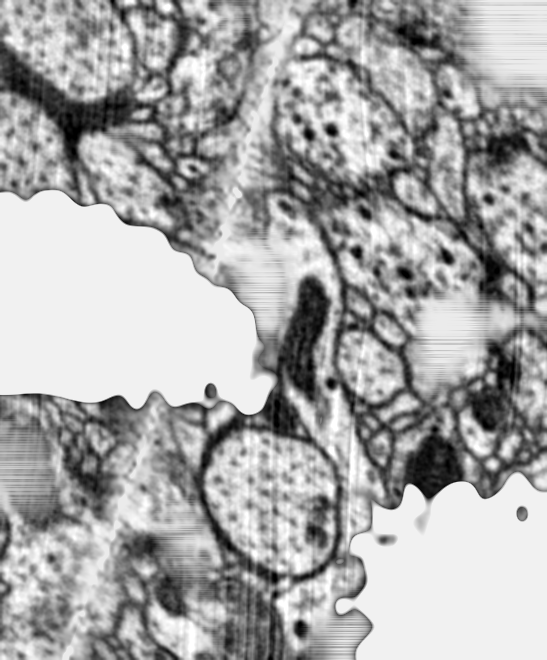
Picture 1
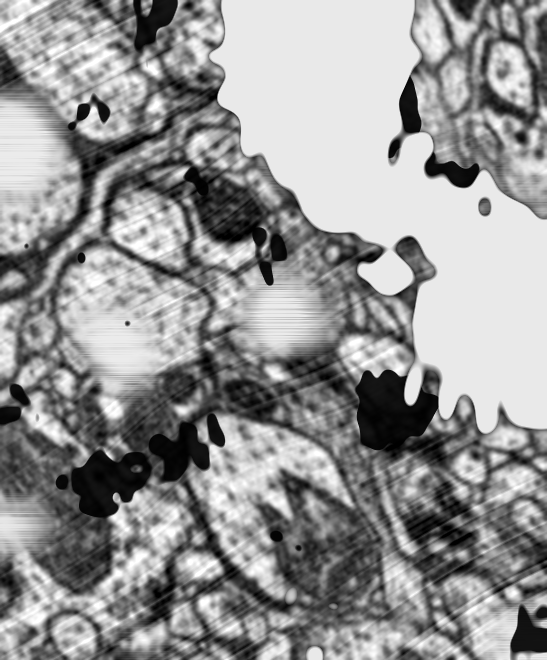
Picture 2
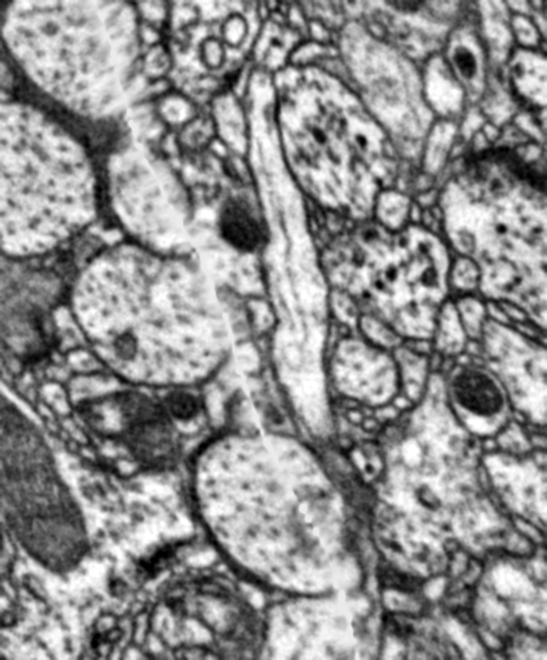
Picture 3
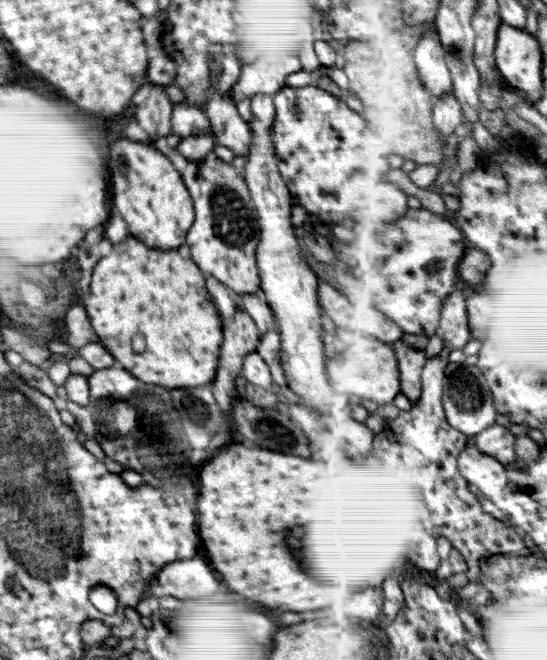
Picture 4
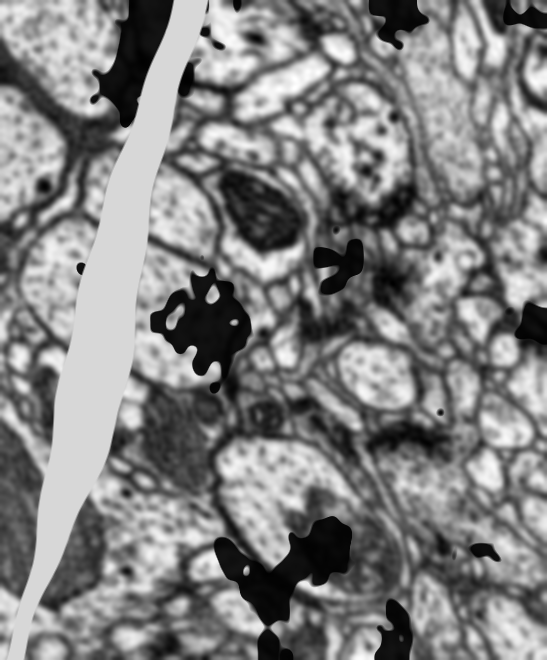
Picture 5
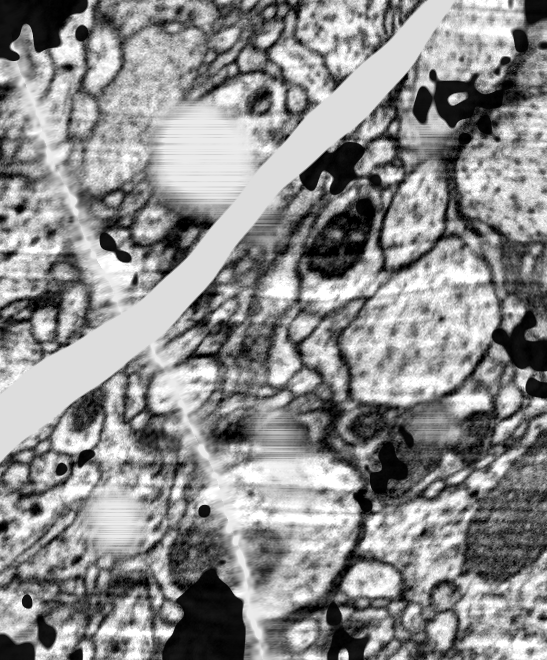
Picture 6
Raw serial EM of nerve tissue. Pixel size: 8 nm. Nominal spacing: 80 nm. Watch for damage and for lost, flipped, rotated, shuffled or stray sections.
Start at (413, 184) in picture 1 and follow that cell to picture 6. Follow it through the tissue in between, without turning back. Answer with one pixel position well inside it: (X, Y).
(152, 224)

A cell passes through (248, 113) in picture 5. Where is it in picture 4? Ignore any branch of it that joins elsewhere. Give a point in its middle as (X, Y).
(267, 75)

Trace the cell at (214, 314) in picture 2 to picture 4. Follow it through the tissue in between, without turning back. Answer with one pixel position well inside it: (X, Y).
(240, 332)

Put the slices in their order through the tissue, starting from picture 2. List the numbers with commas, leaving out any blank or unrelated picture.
2, 5, 6, 4, 3, 1

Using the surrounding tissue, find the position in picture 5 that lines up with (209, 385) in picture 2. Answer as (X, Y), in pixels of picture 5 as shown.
(234, 407)

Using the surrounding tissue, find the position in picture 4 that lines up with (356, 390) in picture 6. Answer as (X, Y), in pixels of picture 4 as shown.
(207, 371)

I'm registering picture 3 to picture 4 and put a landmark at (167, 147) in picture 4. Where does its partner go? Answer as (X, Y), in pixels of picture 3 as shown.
(159, 143)

